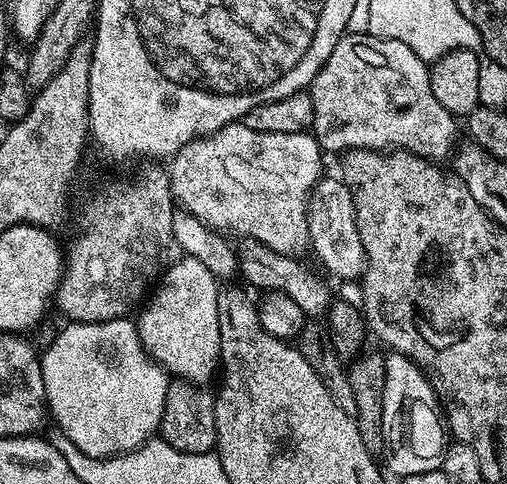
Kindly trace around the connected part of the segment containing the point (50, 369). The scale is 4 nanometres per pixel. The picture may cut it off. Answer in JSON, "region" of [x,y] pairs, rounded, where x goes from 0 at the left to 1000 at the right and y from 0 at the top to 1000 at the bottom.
{"region":[[[237,655],[197,671],[136,667],[130,674],[107,700],[105,715],[85,729],[81,748],[89,833],[103,876],[174,944],[231,944],[237,936],[272,928],[318,884],[335,781],[288,729],[260,661]]]}

